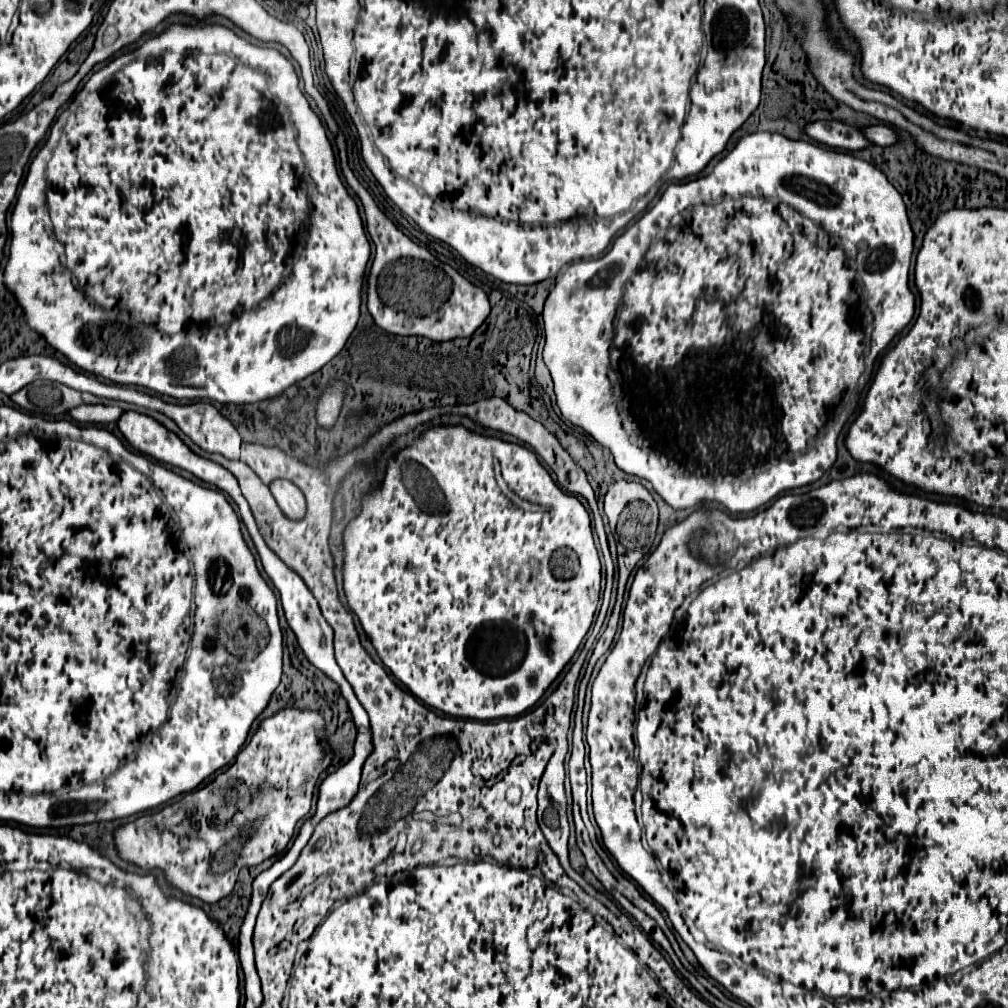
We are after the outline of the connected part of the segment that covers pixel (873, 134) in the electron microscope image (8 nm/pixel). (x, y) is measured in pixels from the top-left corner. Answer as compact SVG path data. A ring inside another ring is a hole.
M886 124L864 128L864 134L868 136L868 140L872 140L878 146L892 146L892 144L896 144L900 140L898 132L892 126L886 126Z

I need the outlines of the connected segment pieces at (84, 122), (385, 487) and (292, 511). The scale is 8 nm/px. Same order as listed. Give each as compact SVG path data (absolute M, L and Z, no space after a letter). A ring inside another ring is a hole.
M174 24L174 26L170 26L170 28L168 28L168 30L166 30L166 32L162 32L162 34L160 34L160 36L156 36L156 38L148 38L148 40L146 40L146 42L144 42L144 44L142 44L142 46L140 46L140 47L139 47L139 45L138 45L138 46L137 46L137 47L135 47L135 48L134 48L134 49L132 49L132 50L131 50L131 49L127 49L127 50L125 50L125 51L123 51L123 52L122 52L122 53L121 53L121 54L120 54L120 55L119 55L119 56L118 56L118 57L115 57L115 58L113 58L113 59L111 59L111 60L110 60L110 62L109 62L109 63L108 63L108 64L107 64L107 65L105 65L105 66L104 66L104 67L103 67L103 68L102 68L102 69L100 69L100 70L99 70L99 71L97 71L97 72L96 72L96 74L94 74L94 76L92 76L92 78L89 78L89 79L88 79L88 81L87 81L87 82L86 82L86 83L85 83L85 85L84 85L84 87L83 87L83 88L82 88L82 91L81 91L81 92L78 92L78 93L77 93L77 94L76 94L76 96L75 96L75 97L74 97L74 98L75 98L75 99L77 99L77 104L76 104L76 105L78 105L78 104L79 104L79 103L80 103L80 102L82 102L82 101L83 101L83 100L84 100L84 99L85 99L85 98L86 98L86 97L87 97L87 95L88 95L88 98L86 98L86 102L84 102L84 104L82 104L82 106L80 106L80 108L78 108L78 110L76 110L76 112L71 112L71 109L70 109L70 108L68 108L68 109L67 109L67 110L65 110L65 111L64 111L64 112L63 112L63 113L62 113L62 114L61 114L61 115L60 115L60 116L59 116L59 117L58 117L58 118L57 118L57 119L56 119L56 121L55 121L55 122L54 122L54 123L53 123L53 124L52 124L52 126L53 126L53 127L51 127L51 128L50 128L50 131L49 131L49 133L48 133L48 135L49 135L49 136L47 136L47 138L46 138L46 140L45 140L45 143L44 143L44 145L43 145L43 147L42 147L42 148L41 148L41 149L40 149L40 150L39 150L39 151L38 151L38 153L37 153L37 154L36 154L36 156L35 156L35 157L34 157L34 158L33 158L33 160L32 160L32 161L31 161L31 163L30 163L30 165L29 165L29 169L28 169L28 176L26 176L26 180L24 180L24 186L22 186L22 190L20 190L20 194L18 194L18 200L16 200L16 206L14 206L14 210L12 210L12 216L10 216L10 232L12 232L12 244L10 244L10 256L8 256L8 264L6 264L6 270L4 270L4 282L6 282L6 286L8 286L8 288L10 288L10 290L12 290L12 292L14 292L14 296L16 296L16 300L18 300L18 304L20 304L20 306L22 306L22 308L24 308L24 314L26 314L26 318L28 318L28 326L30 326L30 328L34 328L34 330L36 330L36 332L38 332L38 334L42 334L42 336L44 336L44 338L46 338L46 342L48 342L48 344L50 344L50 346L52 346L52 348L56 348L56 350L60 350L60 352L62 352L62 354L64 354L64 356L66 356L66 358L68 358L68 360L70 360L70 362L72 362L72 364L76 364L76 366L78 366L78 368L82 368L82 370L86 370L86 372L92 372L92 374L96 374L96 376L102 376L102 378L106 378L106 380L110 380L110 382L116 382L116 384L128 384L128 386L144 386L144 388L148 388L148 390L154 390L154 392L158 392L158 394L168 394L168 396L172 396L172 398L178 398L178 400L182 400L182 398L186 398L186 400L192 400L192 398L208 398L208 400L214 400L214 402L222 402L222 404L230 404L230 402L232 402L232 404L250 404L250 402L260 402L260 400L266 400L266 398L274 398L274 396L278 396L278 394L280 394L280 392L284 392L284 390L286 390L286 388L288 388L288 386L292 386L292 384L294 384L294 382L298 382L298 380L302 380L302 378L306 378L306 376L310 376L310 374L314 374L314 372L318 372L318 370L320 370L320 368L322 368L322 366L324 366L324 364L328 364L328 362L330 362L330 360L332 360L332 358L334 358L334 356L336 356L336 354L338 354L338 352L340 352L340 350L342 350L342 348L344 348L344 344L346 344L346 340L348 340L348 336L350 336L350 334L352 334L352 330L354 330L354 328L356 328L356 322L358 322L358 318L360 318L360 290L362 290L362 276L364 276L364 270L366 270L366 264L368 264L368 258L370 258L370 242L368 242L368 238L366 238L366 234L364 234L364 228L362 228L362 220L360 220L360 214L358 214L358 206L356 206L356 202L354 202L354 200L352 200L352 196L350 196L350 194L348 194L348 190L346 190L346 188L344 188L344 184L342 184L342 180L340 180L340 176L338 176L338 172L336 172L336 162L334 162L334 152L332 152L332 144L330 144L330 140L328 140L328 136L326 136L326 130L324 130L324 124L322 124L322 122L320 122L320 118L318 118L318 116L316 116L316 114L314 114L314 112L312 112L312 108L310 108L310 106L308 106L308 100L306 100L306 96L304 96L304 94L302 94L302 90L300 90L300 88L298 88L298 76L296 76L296 72L294 72L294 66L299 66L299 64L298 64L298 62L296 62L296 60L294 60L294 58L292 58L292 56L291 56L291 54L289 54L289 55L290 55L290 58L287 58L287 59L289 59L289 60L286 60L286 58L284 58L284 56L282 56L282 54L280 54L280 52L278 52L278 50L274 50L274 47L273 47L273 46L270 46L270 44L271 44L271 43L273 43L273 42L267 42L267 43L265 43L265 42L260 42L260 40L256 40L256 39L255 39L255 38L252 38L252 36L250 36L250 35L249 35L249 34L246 34L246 32L244 32L244 30L240 30L240 28L237 28L237 31L235 31L235 30L233 30L233 31L234 31L234 32L232 32L232 30L230 30L230 28L224 28L224 26L218 26L218 24L196 24L196 26L184 26L184 24ZM252 68L258 68L258 70L262 70L262 72L266 72L266 76L268 76L268 90L266 90L266 76L264 76L264 74L262 74L262 72L256 72L256 70L252 70ZM36 166L46 166L46 190L42 190L42 186L40 186L40 178L36 178L36 176L40 176L40 174L38 174L38 172L36 172Z
M444 426L428 430L410 448L402 450L400 456L388 464L382 486L364 496L360 516L354 518L344 532L344 590L352 612L358 616L362 628L370 636L384 666L390 668L390 672L416 698L448 716L486 722L496 718L516 718L532 708L544 696L548 686L558 678L564 666L572 660L592 626L594 612L599 604L600 559L598 549L594 546L586 508L576 496L556 486L532 450L498 438L472 434L464 426ZM494 458L498 458L502 466L502 476L508 484L506 490L500 488L496 480Z
M274 480L270 484L270 490L280 506L280 510L290 518L290 520L302 520L306 514L306 500L304 494L288 480Z

